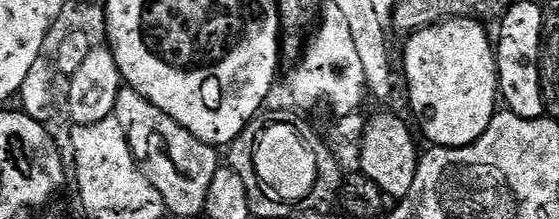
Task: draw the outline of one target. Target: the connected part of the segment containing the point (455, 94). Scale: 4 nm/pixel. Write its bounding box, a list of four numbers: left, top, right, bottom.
[410,24,496,147]

